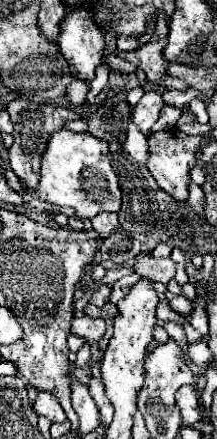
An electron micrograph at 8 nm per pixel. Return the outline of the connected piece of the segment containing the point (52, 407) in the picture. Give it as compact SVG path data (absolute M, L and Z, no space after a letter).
M40 391L36 401L34 401L34 411L38 415L44 415L48 417L52 423L64 423L66 421L66 413L60 409L60 403L54 395L46 393L46 391Z

